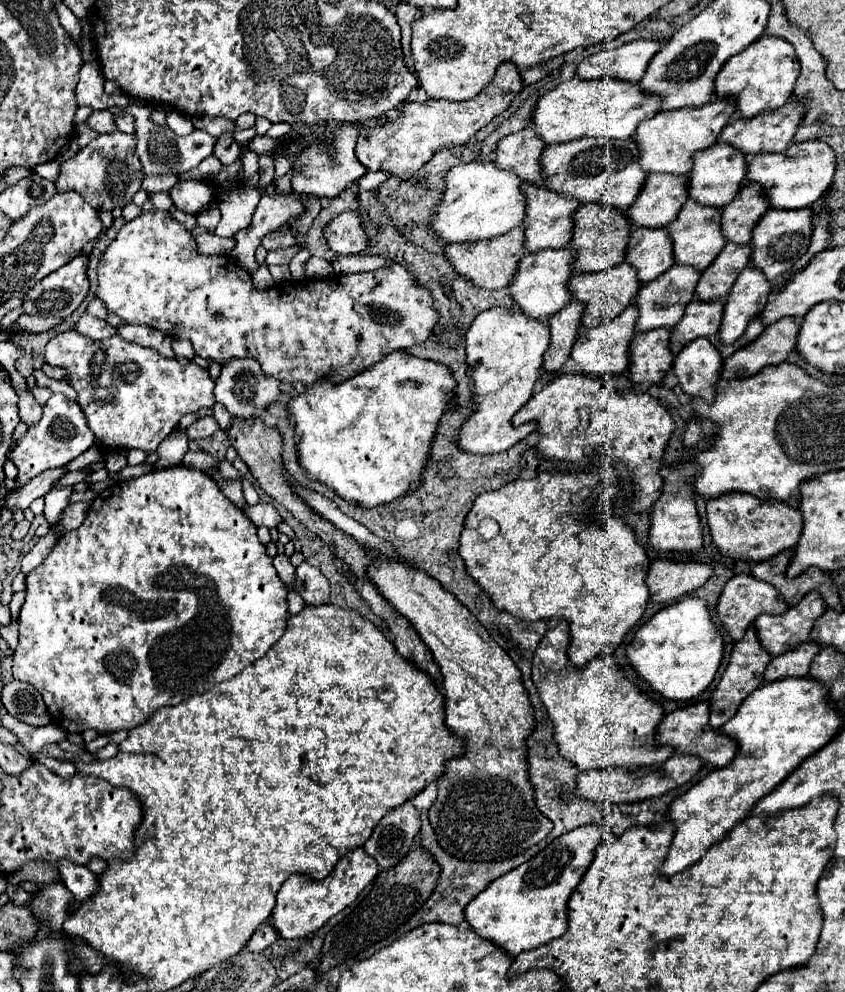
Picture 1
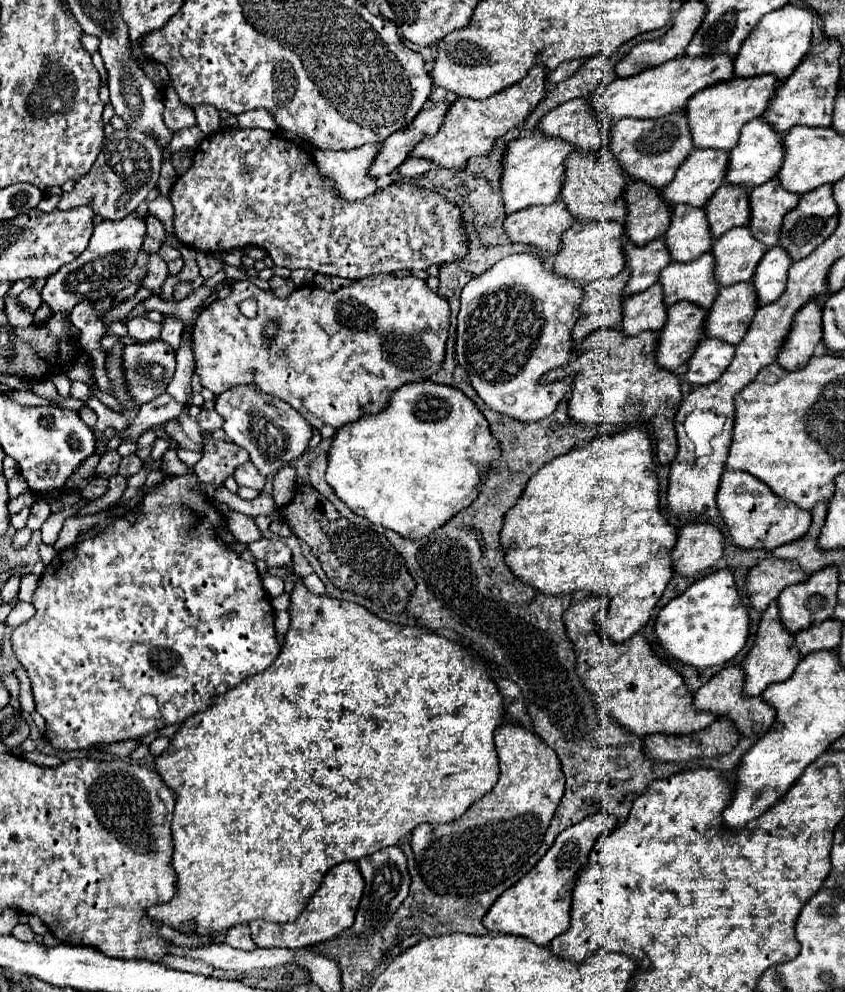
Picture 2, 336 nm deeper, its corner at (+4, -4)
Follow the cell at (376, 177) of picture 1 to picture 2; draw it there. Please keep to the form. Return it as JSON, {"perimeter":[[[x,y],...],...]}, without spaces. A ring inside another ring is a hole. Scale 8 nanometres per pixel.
{"perimeter":[[[407,158],[399,168],[397,168],[397,174],[403,176],[403,178],[413,178],[413,176],[419,176],[419,174],[425,174],[433,168],[433,164],[429,160],[415,160],[415,158]]]}

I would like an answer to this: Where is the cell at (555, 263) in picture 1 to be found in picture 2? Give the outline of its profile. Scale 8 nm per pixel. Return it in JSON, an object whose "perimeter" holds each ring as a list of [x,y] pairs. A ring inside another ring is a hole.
{"perimeter":[[[577,220],[565,234],[563,234],[563,248],[555,256],[555,272],[577,280],[581,284],[595,282],[599,278],[611,278],[625,268],[625,226],[615,220],[597,220],[597,222],[583,222]]]}

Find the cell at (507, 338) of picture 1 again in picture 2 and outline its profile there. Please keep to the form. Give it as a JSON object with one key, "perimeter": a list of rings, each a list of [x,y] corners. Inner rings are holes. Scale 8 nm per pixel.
{"perimeter":[[[533,252],[513,254],[499,260],[487,274],[473,278],[461,292],[459,322],[457,322],[457,362],[467,370],[471,386],[481,400],[497,412],[503,412],[521,422],[537,422],[555,412],[557,404],[571,390],[567,378],[541,384],[541,376],[557,366],[565,366],[575,358],[571,330],[579,320],[579,304],[583,284],[567,280],[553,270],[547,270],[543,260]]]}

